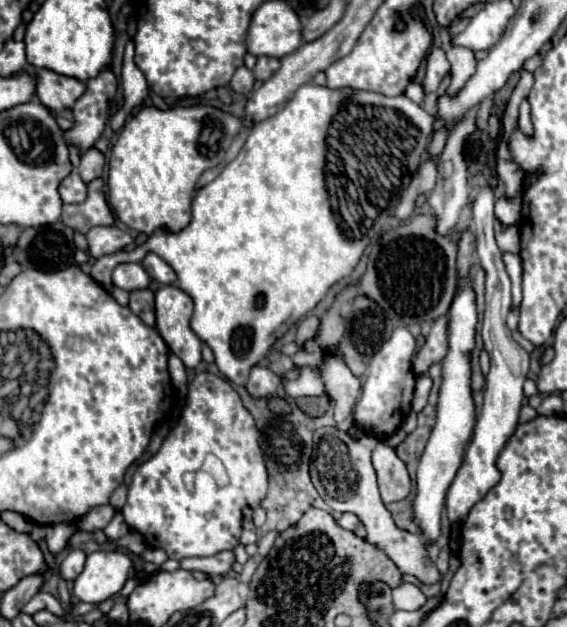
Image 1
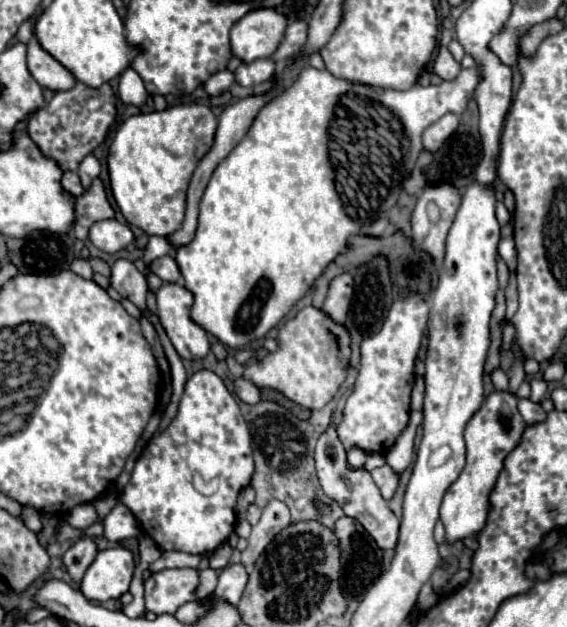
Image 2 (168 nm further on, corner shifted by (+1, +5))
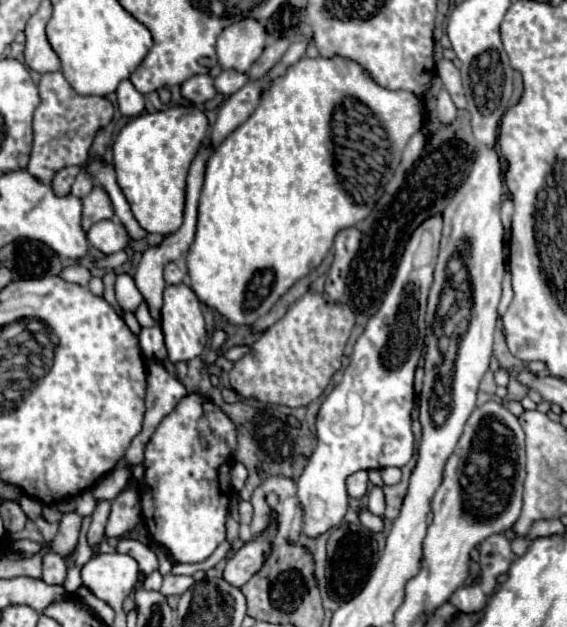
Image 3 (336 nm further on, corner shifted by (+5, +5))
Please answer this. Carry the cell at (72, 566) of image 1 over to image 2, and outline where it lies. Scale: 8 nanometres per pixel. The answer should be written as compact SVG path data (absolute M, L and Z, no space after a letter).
M77 540L65 554L63 554L63 564L67 566L67 572L71 578L79 584L85 570L97 556L97 546L93 540Z

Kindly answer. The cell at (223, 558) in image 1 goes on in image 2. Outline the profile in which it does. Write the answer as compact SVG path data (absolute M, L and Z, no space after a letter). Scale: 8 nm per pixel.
M163 552L159 560L155 560L151 564L151 570L153 572L159 572L159 570L165 570L165 568L199 568L199 562L201 562L201 554L185 554L185 552Z

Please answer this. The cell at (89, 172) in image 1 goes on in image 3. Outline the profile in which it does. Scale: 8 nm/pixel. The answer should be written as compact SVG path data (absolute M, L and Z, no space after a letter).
M79 172L77 178L75 178L75 182L73 182L71 194L77 196L77 198L85 198L85 194L89 194L91 188L93 188L93 180L85 172Z

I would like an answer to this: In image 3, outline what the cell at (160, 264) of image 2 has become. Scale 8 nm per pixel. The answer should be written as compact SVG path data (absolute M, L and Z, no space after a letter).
M169 262L169 264L165 266L163 276L165 276L165 282L167 282L167 284L179 284L179 282L185 280L183 268L179 268L175 262Z

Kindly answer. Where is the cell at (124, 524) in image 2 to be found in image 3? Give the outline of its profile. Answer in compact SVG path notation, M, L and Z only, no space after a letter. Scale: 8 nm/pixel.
M133 484L125 492L121 492L113 500L113 510L107 522L105 534L109 538L119 538L127 530L135 528L141 520L141 500L139 500L139 484Z

